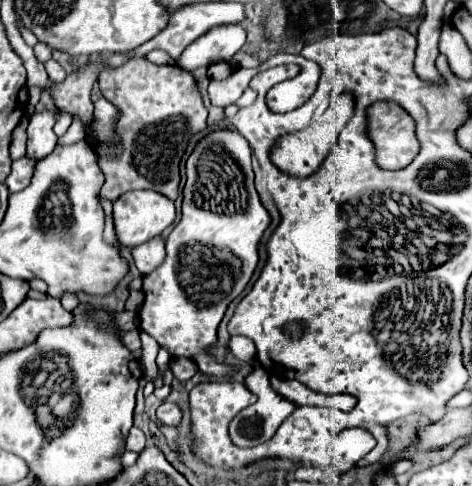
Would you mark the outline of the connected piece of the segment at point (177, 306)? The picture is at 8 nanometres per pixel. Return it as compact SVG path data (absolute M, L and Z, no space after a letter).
M220 128L206 134L198 140L196 148L186 160L186 186L184 186L184 200L182 200L182 218L172 228L166 238L166 258L164 262L152 270L150 274L142 276L142 292L144 304L138 312L140 330L150 334L164 350L170 352L174 358L170 362L170 370L178 380L192 378L198 370L208 376L234 376L236 366L220 364L214 354L208 352L210 346L218 340L218 324L228 308L228 304L240 296L246 288L248 280L254 274L258 264L258 246L262 232L270 224L270 214L262 206L256 190L254 190L254 170L250 162L250 146L242 134L234 128Z

